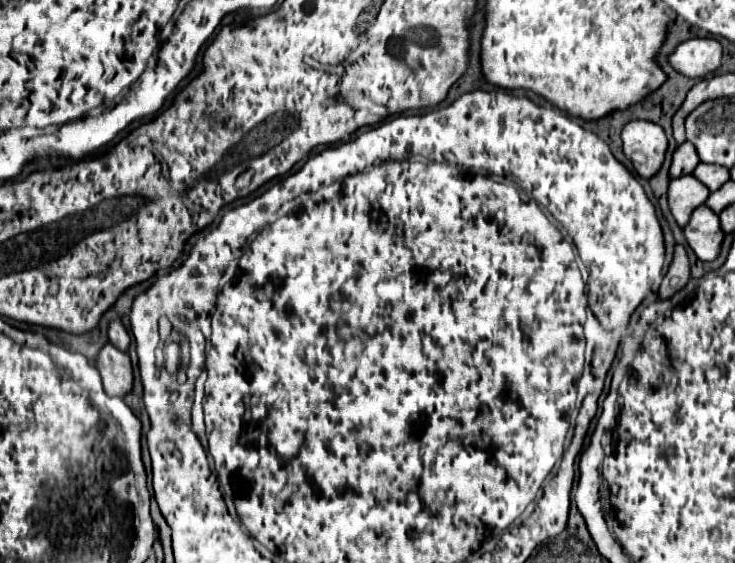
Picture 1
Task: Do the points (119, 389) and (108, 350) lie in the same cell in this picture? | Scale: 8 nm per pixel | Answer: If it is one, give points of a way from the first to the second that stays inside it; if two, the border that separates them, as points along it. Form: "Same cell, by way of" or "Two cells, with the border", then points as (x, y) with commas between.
Same cell, by way of (116, 358)

